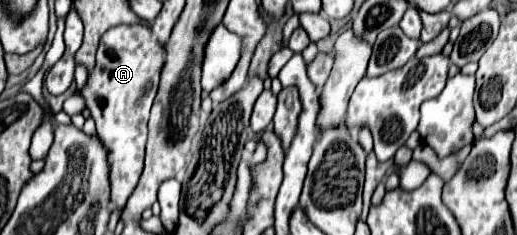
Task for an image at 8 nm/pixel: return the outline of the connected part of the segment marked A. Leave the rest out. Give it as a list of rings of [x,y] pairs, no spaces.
[[[118,25],[104,33],[98,53],[96,69],[88,75],[88,85],[82,95],[96,121],[98,139],[108,151],[110,167],[110,207],[122,211],[128,197],[136,189],[144,165],[146,123],[152,101],[158,89],[160,69],[164,65],[164,47],[152,37],[144,25]]]

